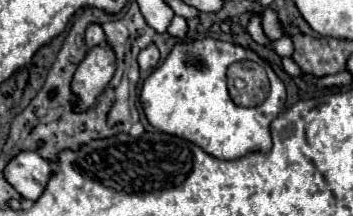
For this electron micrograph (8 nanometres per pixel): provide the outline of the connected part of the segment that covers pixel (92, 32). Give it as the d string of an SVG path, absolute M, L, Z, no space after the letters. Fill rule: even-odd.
M90 24L86 30L86 50L92 50L94 46L100 46L106 42L106 36L98 24Z

